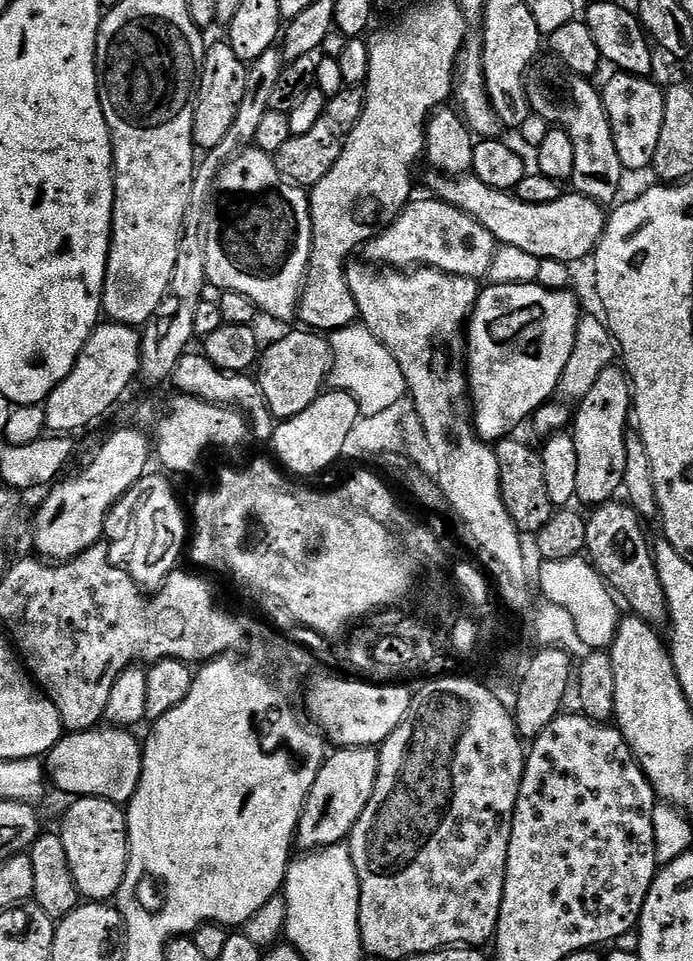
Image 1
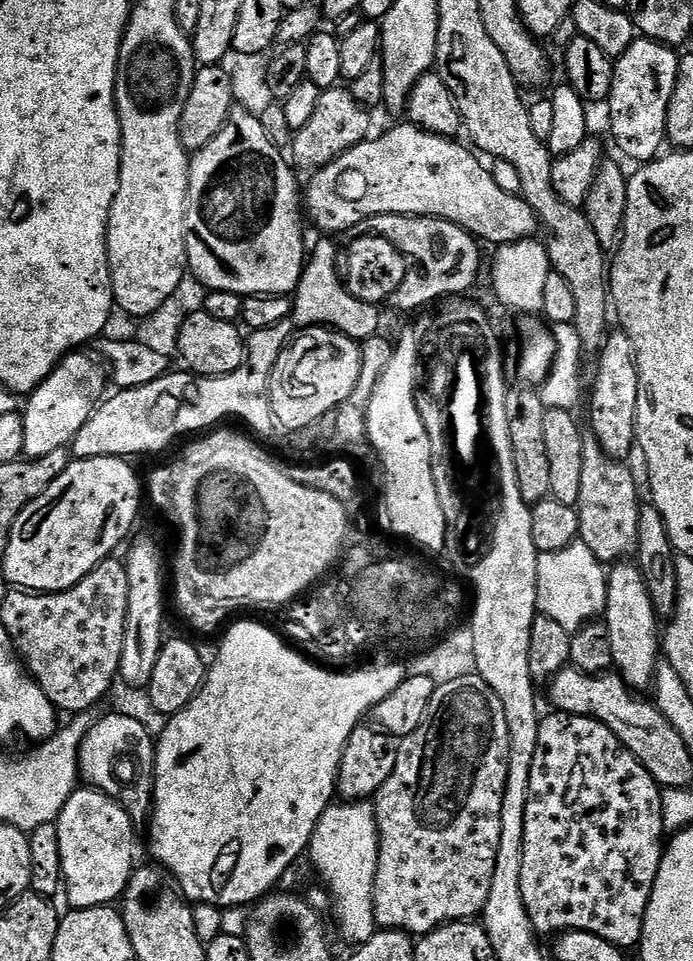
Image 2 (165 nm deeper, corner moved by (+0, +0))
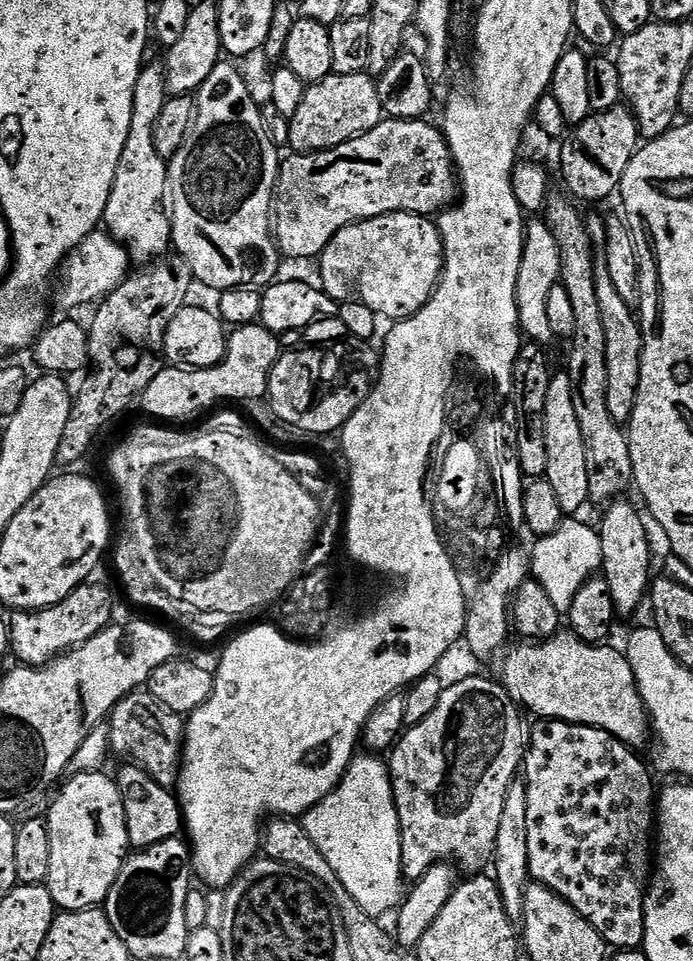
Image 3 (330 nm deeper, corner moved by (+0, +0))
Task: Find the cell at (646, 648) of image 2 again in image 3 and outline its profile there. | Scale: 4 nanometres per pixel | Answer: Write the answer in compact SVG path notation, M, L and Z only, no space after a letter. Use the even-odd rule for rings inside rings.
M620 498L607 505L603 509L604 517L601 518L600 524L598 523L602 542L602 572L610 586L610 594L616 603L617 613L620 614L634 611L643 600L645 603L646 593L650 588L650 577L653 575L652 544L648 541L645 517L639 507L636 509L626 501L627 499Z

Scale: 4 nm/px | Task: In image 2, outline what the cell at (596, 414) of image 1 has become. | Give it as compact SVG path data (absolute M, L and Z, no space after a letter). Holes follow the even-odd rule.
M623 330L609 331L604 347L598 353L596 381L592 384L592 405L588 412L592 415L591 427L604 449L617 460L627 461L632 448L637 447L636 403L638 402L638 366L634 354L634 342Z

